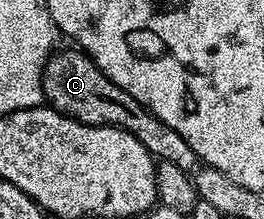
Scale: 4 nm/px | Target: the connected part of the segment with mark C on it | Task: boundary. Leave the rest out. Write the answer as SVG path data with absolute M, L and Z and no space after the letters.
M58 49L49 57L43 68L41 87L45 93L45 102L52 109L88 126L114 126L125 130L131 136L135 136L154 159L170 162L190 172L198 169L197 154L191 148L191 144L187 144L187 140L183 140L183 136L175 132L175 128L167 128L167 124L163 124L159 116L141 106L139 100L123 92L119 84L103 76L101 69L86 56L84 50L69 49L73 50Z

